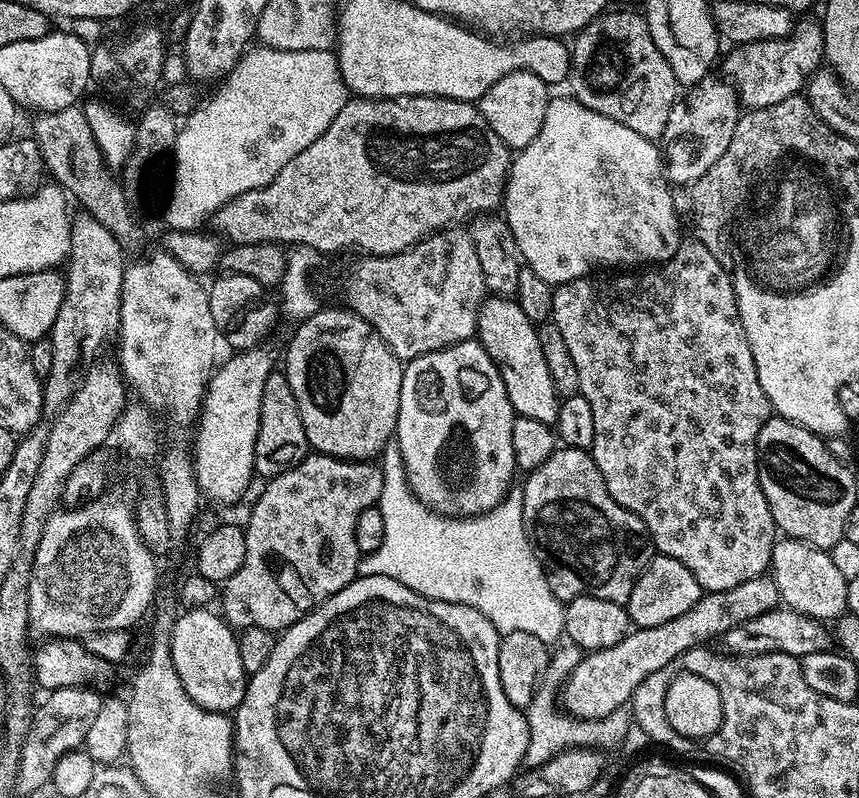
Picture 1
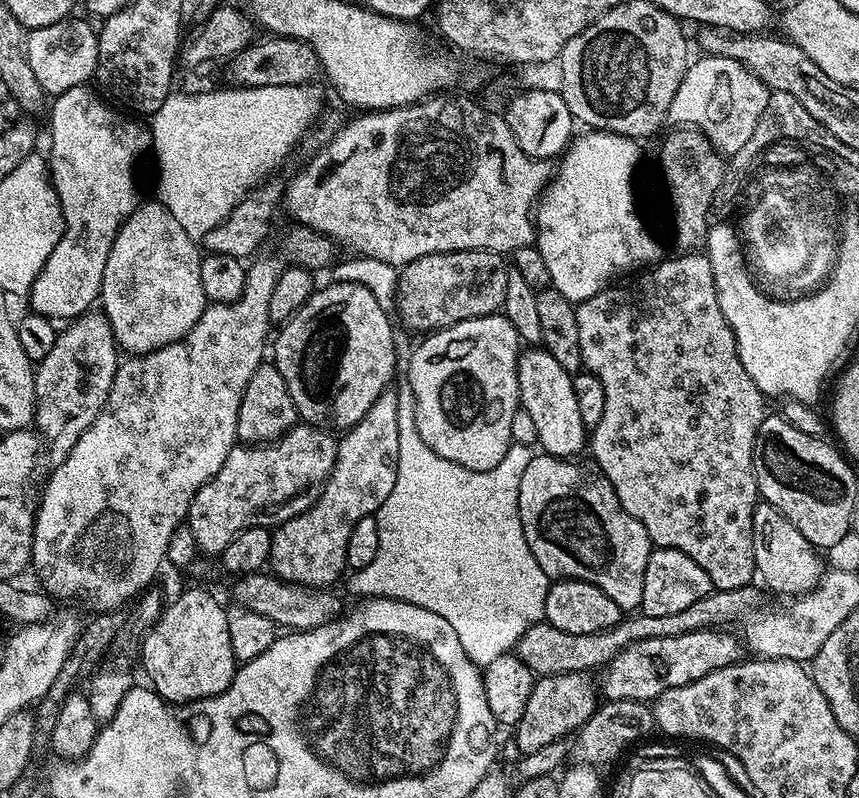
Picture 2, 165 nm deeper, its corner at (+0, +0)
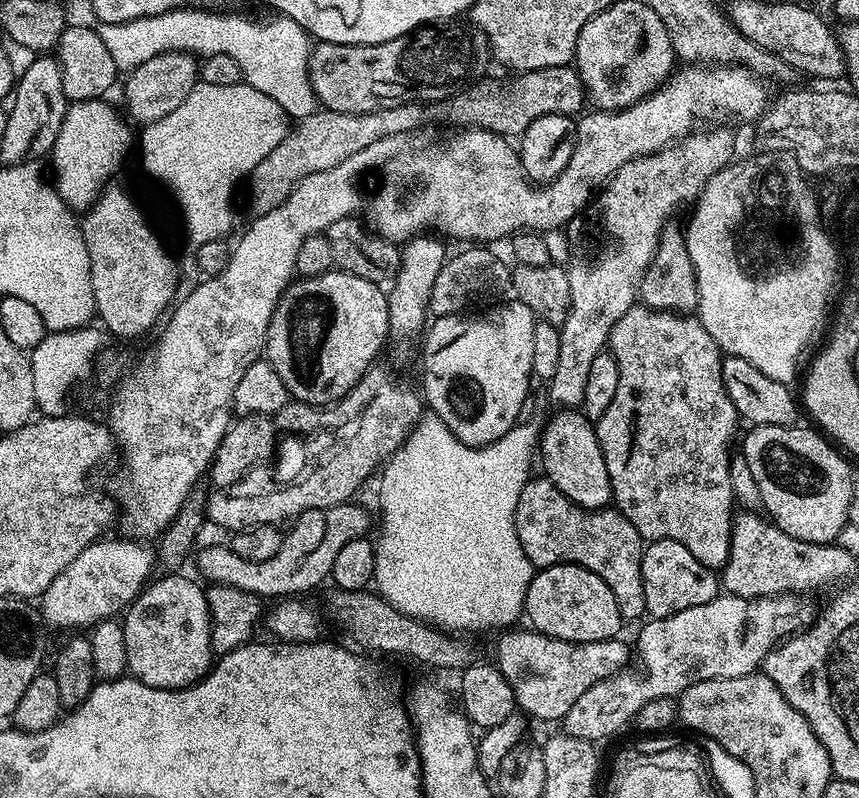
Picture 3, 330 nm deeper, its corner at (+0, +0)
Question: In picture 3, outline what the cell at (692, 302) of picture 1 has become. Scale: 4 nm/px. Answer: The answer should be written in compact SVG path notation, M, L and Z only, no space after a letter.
M642 302L633 304L610 330L607 347L612 353L614 362L618 362L618 391L614 394L606 414L595 421L596 437L602 446L602 454L606 458L606 474L610 474L612 499L615 507L638 530L640 537L646 542L653 540L673 540L682 542L702 566L713 570L723 569L724 563L730 554L730 538L732 537L732 522L734 519L734 505L736 496L732 492L732 479L730 478L730 462L734 455L732 439L736 436L736 427L742 424L741 418L734 410L734 402L730 402L730 394L726 394L726 386L722 382L722 353L720 347L710 338L706 326L702 326L699 318L692 314L679 312L656 312L647 308Z

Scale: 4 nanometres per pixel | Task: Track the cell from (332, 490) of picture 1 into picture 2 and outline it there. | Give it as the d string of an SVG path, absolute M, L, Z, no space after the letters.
M386 390L380 395L374 402L374 406L370 406L370 410L366 410L364 417L358 421L354 427L347 429L339 437L337 443L337 456L336 461L333 463L333 468L326 480L324 480L322 487L318 495L313 499L312 505L305 510L302 514L298 514L294 518L287 520L285 524L276 524L274 531L272 532L272 560L276 569L274 569L275 575L281 580L289 580L291 584L305 584L307 588L326 588L335 585L335 580L340 575L343 577L346 572L346 542L350 539L350 530L354 530L355 524L358 523L358 518L363 516L371 516L382 506L382 502L386 502L386 498L390 498L390 490L394 490L394 482L398 478L398 398L395 391Z

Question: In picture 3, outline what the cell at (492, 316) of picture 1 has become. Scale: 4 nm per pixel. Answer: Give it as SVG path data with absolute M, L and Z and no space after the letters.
M556 410L543 425L538 443L538 460L544 463L543 475L570 502L579 508L599 510L613 503L610 474L606 474L606 458L596 437L593 421L584 417L580 410Z

